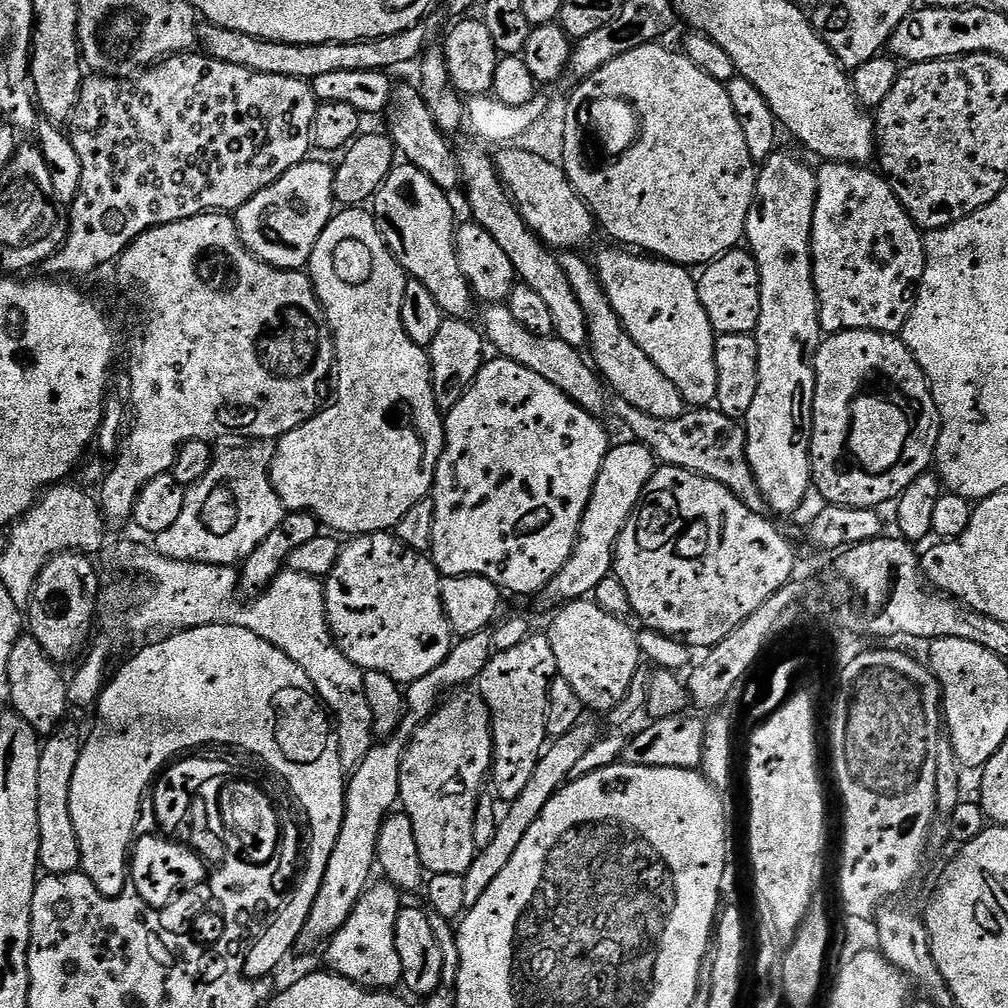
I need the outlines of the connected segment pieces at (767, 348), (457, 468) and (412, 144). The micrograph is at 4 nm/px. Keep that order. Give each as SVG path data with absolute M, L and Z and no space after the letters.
M777 150L762 165L756 177L756 198L748 212L746 244L756 259L760 275L760 313L754 333L758 346L760 385L746 417L748 461L765 505L776 512L796 512L813 487L812 411L816 393L816 351L822 329L820 307L812 269L812 227L816 205L816 172L796 156Z
M503 358L489 359L482 366L482 370L478 374L478 378L470 386L470 390L462 398L462 402L458 402L458 406L447 409L446 419L444 422L444 453L440 455L440 461L436 467L436 481L432 484L430 499L436 503L434 506L434 538L432 539L432 550L430 559L436 565L441 577L447 578L449 576L481 576L490 582L494 582L496 587L503 590L505 593L513 592L516 596L532 596L543 593L544 587L551 582L554 577L562 570L562 566L566 566L566 562L570 558L570 554L576 545L576 539L580 536L580 523L584 517L586 506L590 502L590 494L594 490L594 484L598 482L598 474L602 470L602 462L606 458L610 447L610 439L604 433L604 428L600 425L601 421L597 417L591 416L590 413L582 406L578 406L566 394L562 394L562 390L558 390L558 386L554 386L550 382L546 382L546 378L540 377L539 374L534 374L534 370L526 370L526 366L522 366L513 360L505 360Z
M404 84L395 89L394 103L391 105L390 113L392 112L393 128L390 129L392 143L396 145L399 155L403 157L409 164L413 164L418 170L422 170L428 175L433 182L437 184L443 192L452 194L455 193L455 188L459 189L462 184L460 175L460 158L457 151L448 145L449 137L441 132L440 127L434 122L434 118L430 114L428 104L424 101L423 95L419 87Z

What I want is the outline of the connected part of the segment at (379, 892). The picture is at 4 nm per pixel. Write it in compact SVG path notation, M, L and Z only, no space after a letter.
M389 882L373 883L360 896L360 901L354 906L350 918L346 918L346 926L338 930L331 940L327 941L328 964L327 971L335 972L337 976L345 976L347 980L353 980L369 990L392 990L395 984L399 985L404 979L402 974L402 958L398 958L398 946L396 945L396 927L398 916L402 907L402 892Z

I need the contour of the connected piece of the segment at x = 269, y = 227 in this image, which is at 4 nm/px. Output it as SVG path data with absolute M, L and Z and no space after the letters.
M331 163L320 164L317 168L308 167L301 166L286 170L286 174L278 178L278 182L254 194L254 198L250 198L250 202L246 202L246 206L242 206L234 214L242 242L251 250L253 256L257 256L259 260L264 260L275 268L303 269L312 259L312 251L322 230L326 230L326 226L331 222L338 208L334 194L335 167Z

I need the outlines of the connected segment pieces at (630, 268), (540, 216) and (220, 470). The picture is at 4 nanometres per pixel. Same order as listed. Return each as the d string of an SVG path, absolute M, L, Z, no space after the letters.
M612 246L616 248L604 248L597 254L596 260L594 259L594 267L596 269L596 275L600 277L600 285L606 290L606 298L610 298L610 306L614 306L614 310L618 314L618 318L622 322L622 326L630 334L630 338L634 338L634 342L638 342L638 346L646 354L646 358L650 358L654 362L654 366L658 366L660 376L663 379L668 379L674 387L680 391L679 399L688 406L708 406L715 401L716 391L720 385L720 379L718 378L718 366L716 365L716 338L717 333L712 331L712 323L710 318L706 314L706 310L702 306L700 301L700 295L696 289L697 277L691 276L689 269L682 264L671 264L669 260L662 260L659 258L653 258L648 254L637 254L632 250L625 250L620 246Z
M504 146L495 153L496 173L528 227L552 250L584 250L595 238L598 225L588 203L574 190L557 161L547 161L519 146Z
M248 442L245 448L228 448L221 456L219 453L213 459L206 478L187 489L182 514L178 514L174 526L155 537L156 551L167 560L185 560L195 564L236 566L247 560L249 554L282 523L286 515L284 504L272 484L270 469L273 455L273 449L260 442Z

